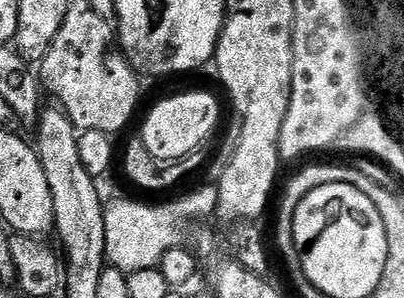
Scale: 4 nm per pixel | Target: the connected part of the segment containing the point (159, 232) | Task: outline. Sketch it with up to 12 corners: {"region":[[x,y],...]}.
{"region":[[207,184],[159,207],[106,205],[106,261],[126,275],[154,269],[189,222],[213,214]]}

